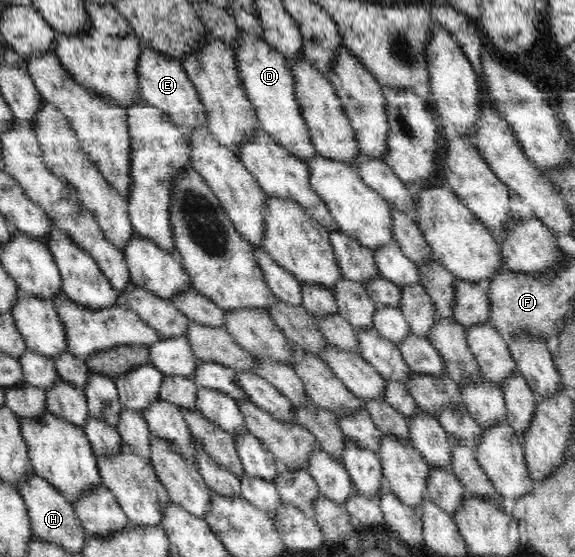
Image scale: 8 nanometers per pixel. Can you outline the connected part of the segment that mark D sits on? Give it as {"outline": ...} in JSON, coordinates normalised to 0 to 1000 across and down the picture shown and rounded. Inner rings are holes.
{"outline":[[[421,56],[414,74],[417,74],[417,84],[407,92],[410,92],[416,136],[419,136],[431,178],[442,190],[456,233],[506,278],[523,284],[529,291],[553,278],[551,266],[537,244],[537,230],[530,223],[522,187],[515,178],[513,138],[503,110],[464,79],[461,70],[450,72],[426,56]]]}

